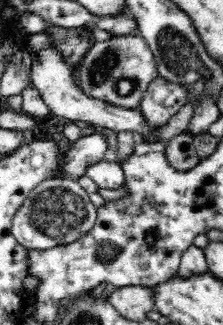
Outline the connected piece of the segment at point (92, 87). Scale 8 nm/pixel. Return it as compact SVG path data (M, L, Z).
M121 35L100 41L88 50L78 65L79 88L88 96L113 106L138 109L148 84L159 77L152 50L142 35Z

